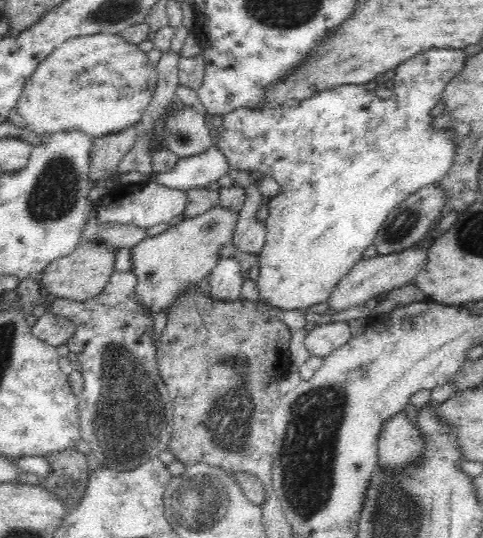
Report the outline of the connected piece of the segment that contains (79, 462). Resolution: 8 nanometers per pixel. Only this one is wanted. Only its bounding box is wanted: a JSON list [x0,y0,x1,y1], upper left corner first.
[40,448,89,509]

